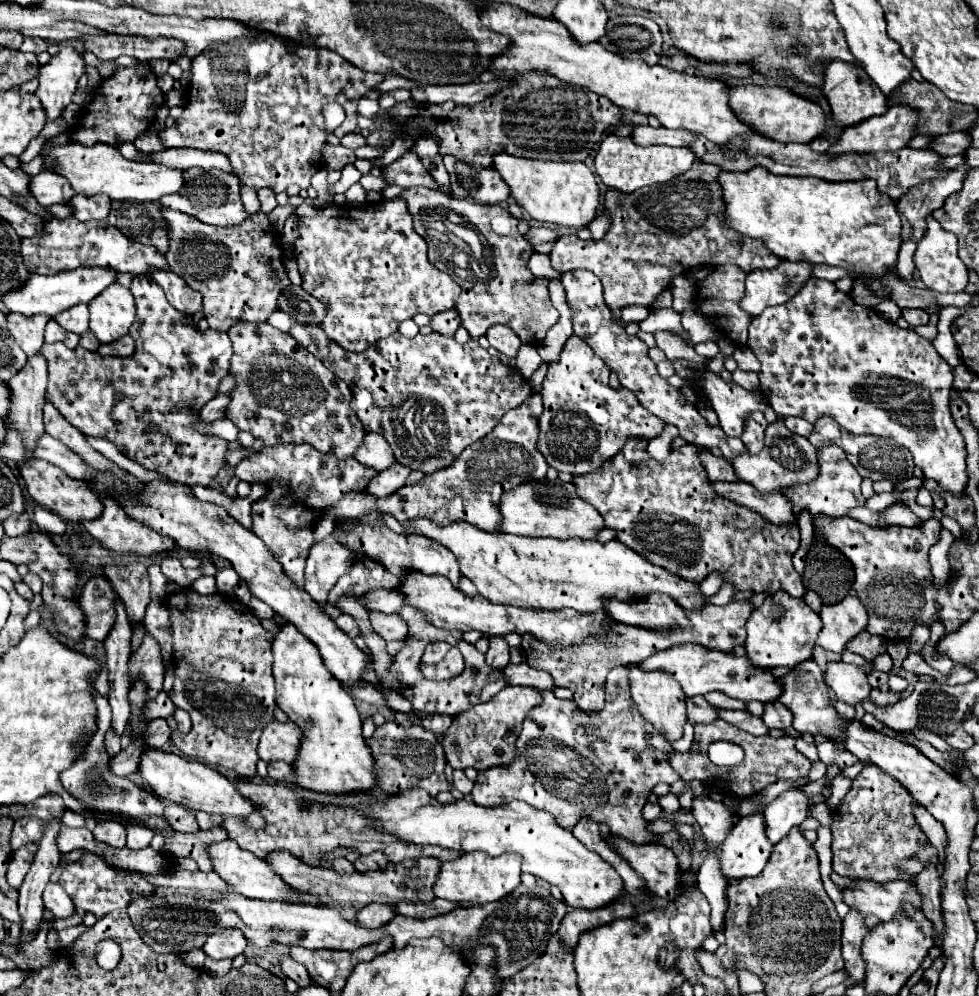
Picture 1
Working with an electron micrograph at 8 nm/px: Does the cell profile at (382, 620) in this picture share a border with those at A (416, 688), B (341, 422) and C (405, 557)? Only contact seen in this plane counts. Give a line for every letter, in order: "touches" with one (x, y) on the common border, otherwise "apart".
A: touches (404, 621)
B: apart
C: apart

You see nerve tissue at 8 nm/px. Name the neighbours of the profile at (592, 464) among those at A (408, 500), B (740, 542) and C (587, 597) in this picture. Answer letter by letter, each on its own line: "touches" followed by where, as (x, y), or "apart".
A: touches (538, 431)
B: touches (612, 456)
C: apart

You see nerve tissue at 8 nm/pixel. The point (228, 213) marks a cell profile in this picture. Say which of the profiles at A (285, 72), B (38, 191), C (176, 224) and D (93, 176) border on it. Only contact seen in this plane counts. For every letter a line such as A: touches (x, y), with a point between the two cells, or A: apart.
A: touches (240, 195)
B: apart
C: touches (202, 220)
D: touches (178, 190)

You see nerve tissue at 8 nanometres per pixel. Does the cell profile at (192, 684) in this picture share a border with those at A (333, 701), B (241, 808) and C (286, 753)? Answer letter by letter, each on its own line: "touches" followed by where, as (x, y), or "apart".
A: touches (271, 668)
B: touches (204, 763)
C: touches (260, 736)

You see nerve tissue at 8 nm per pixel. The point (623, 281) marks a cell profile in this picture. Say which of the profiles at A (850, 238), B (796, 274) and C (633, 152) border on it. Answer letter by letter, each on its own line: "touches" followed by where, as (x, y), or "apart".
A: touches (750, 237)
B: touches (764, 268)
C: touches (653, 183)

